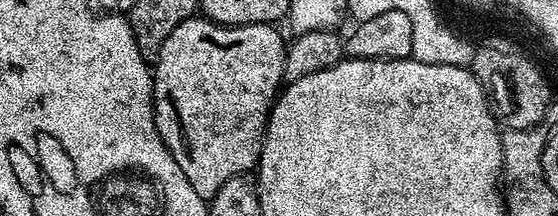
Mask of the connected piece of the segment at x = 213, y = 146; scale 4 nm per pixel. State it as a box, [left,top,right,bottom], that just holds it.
[153,16,286,200]

